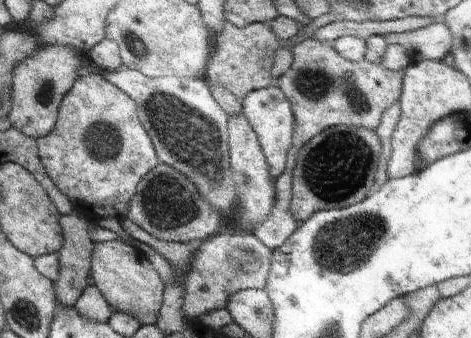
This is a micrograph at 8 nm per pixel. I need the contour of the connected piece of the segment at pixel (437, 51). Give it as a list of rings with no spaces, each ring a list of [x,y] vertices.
[[[431,24],[426,28],[401,34],[383,34],[383,38],[388,45],[400,45],[411,57],[419,60],[442,61],[452,46],[451,32],[445,24]]]

